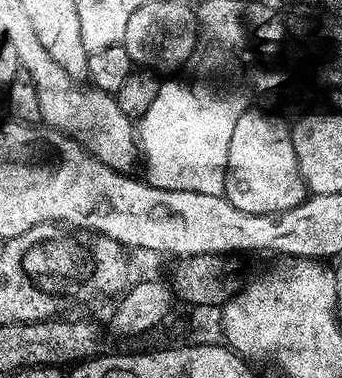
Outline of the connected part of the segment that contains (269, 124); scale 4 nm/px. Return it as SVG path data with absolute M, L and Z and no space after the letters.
M253 108L235 125L228 148L227 180L224 196L247 215L285 214L300 207L310 196L308 186L298 168L291 125L280 118Z

